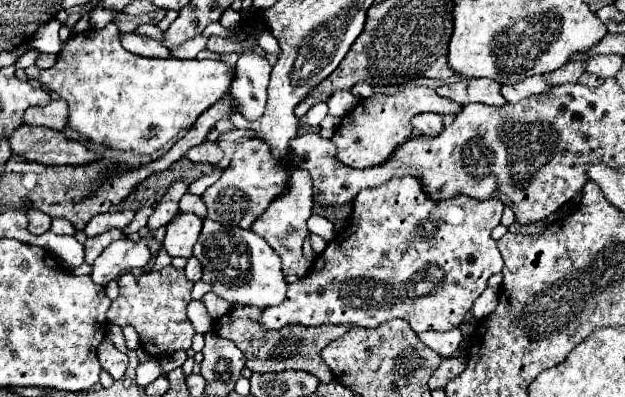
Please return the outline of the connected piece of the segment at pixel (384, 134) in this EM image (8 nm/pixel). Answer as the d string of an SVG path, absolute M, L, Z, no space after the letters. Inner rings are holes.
M406 87L394 95L374 95L370 99L364 99L358 103L358 107L346 115L336 129L332 143L338 147L338 159L344 165L350 165L354 169L366 169L372 165L378 165L386 161L394 149L404 143L410 133L412 125L410 119L418 113L438 113L438 115L448 115L448 113L458 113L462 107L456 105L454 101L448 101L446 97L440 97L434 93L430 87Z

